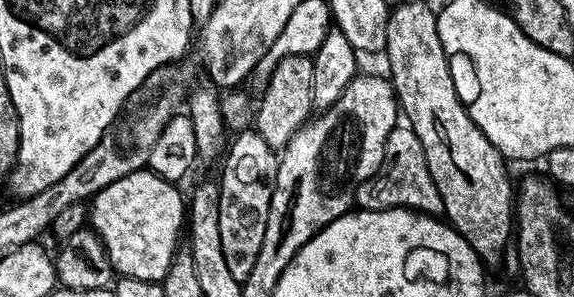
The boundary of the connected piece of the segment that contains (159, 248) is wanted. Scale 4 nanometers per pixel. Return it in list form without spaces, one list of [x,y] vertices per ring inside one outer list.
[[[151,169],[135,171],[122,181],[114,181],[114,185],[106,185],[93,195],[90,200],[90,227],[100,236],[106,253],[112,262],[113,272],[120,277],[138,277],[139,279],[155,279],[163,281],[170,269],[172,259],[178,250],[176,238],[181,238],[182,228],[186,223],[186,199],[180,196],[175,182],[163,179]]]

